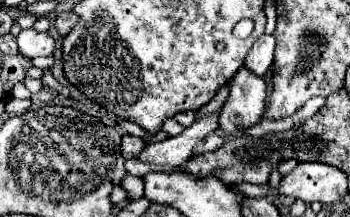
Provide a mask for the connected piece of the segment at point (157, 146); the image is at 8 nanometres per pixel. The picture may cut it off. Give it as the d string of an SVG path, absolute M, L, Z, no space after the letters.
M218 112L196 120L190 128L186 128L182 134L168 138L164 142L148 144L148 148L142 152L140 160L148 164L172 164L180 166L192 156L192 148L212 130L218 128Z

